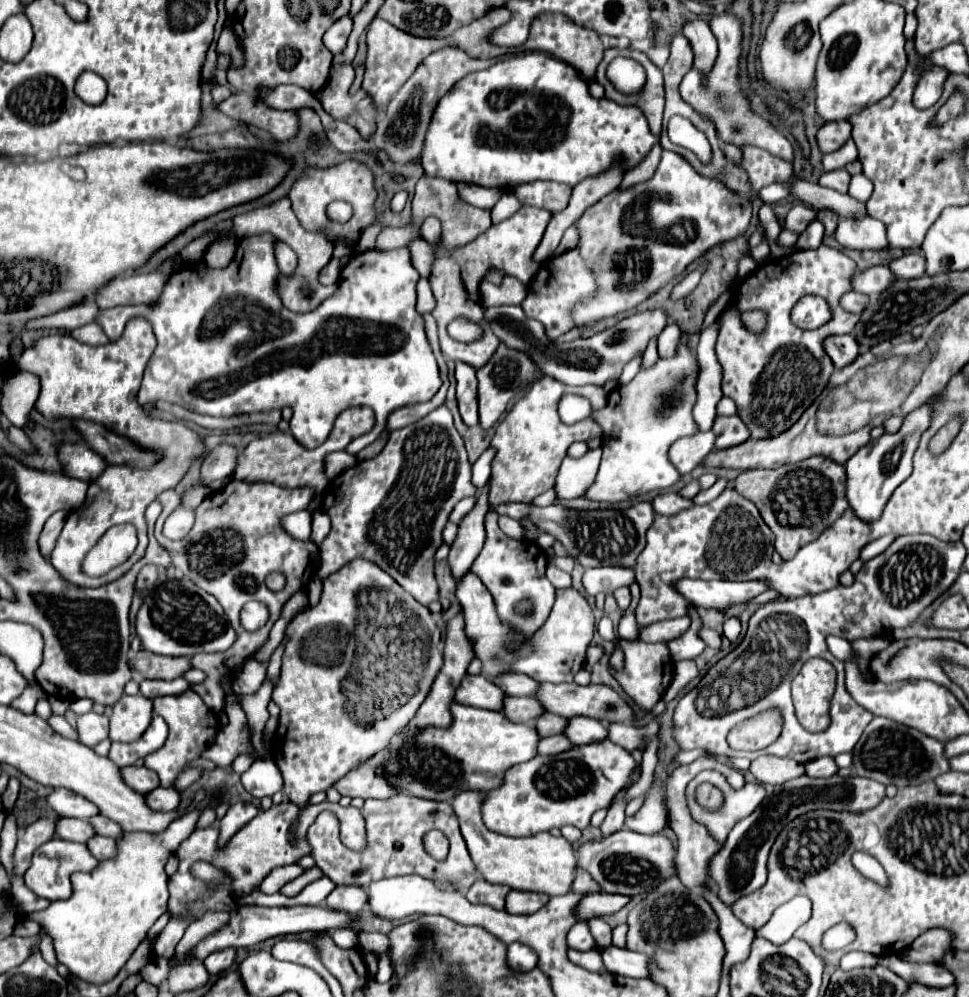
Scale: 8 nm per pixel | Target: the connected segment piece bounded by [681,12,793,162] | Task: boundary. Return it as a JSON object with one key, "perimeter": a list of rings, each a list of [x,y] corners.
{"perimeter":[[[721,12],[713,14],[709,20],[709,26],[719,42],[719,56],[713,64],[713,68],[703,74],[701,70],[689,71],[689,74],[681,82],[681,94],[689,106],[715,122],[715,130],[721,142],[735,144],[735,146],[759,146],[775,156],[781,156],[785,160],[793,160],[793,146],[791,142],[765,118],[761,118],[747,100],[741,84],[739,84],[739,62],[741,62],[741,42],[743,42],[743,30],[741,20],[735,14]]]}

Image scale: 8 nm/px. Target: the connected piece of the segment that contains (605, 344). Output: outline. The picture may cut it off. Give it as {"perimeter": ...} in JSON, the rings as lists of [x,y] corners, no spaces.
{"perimeter":[[[493,306],[485,310],[487,320],[491,322],[491,328],[495,330],[497,338],[501,342],[507,342],[507,346],[515,350],[529,352],[539,370],[543,370],[547,376],[567,384],[567,386],[605,386],[609,380],[617,380],[623,372],[623,366],[633,360],[635,356],[641,356],[649,344],[649,340],[657,338],[661,330],[667,326],[667,310],[665,308],[653,308],[645,312],[631,314],[623,320],[619,320],[615,326],[605,328],[603,332],[593,334],[591,338],[573,340],[571,344],[555,344],[545,338],[545,330],[539,322],[527,318],[521,310],[521,306]]]}

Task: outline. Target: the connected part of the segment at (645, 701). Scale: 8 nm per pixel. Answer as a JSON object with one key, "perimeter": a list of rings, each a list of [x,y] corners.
{"perimeter":[[[619,640],[619,646],[625,654],[625,662],[621,670],[611,668],[611,676],[623,686],[623,690],[639,704],[641,710],[651,710],[657,700],[663,698],[667,686],[673,676],[673,660],[665,644],[647,644],[647,642],[627,642]]]}

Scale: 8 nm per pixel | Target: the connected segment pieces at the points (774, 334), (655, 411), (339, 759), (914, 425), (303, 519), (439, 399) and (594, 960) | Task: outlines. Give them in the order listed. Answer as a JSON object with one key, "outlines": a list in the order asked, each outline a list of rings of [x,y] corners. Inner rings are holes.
{"outlines":[[[[821,244],[815,250],[801,250],[769,260],[769,264],[761,264],[755,274],[739,282],[731,306],[721,314],[715,352],[723,368],[723,396],[735,400],[737,414],[749,426],[751,438],[775,436],[787,430],[827,386],[833,374],[833,362],[823,350],[823,340],[833,334],[849,334],[861,318],[859,314],[845,312],[839,304],[841,296],[853,290],[851,280],[855,272],[857,266],[849,256]],[[805,294],[819,294],[831,302],[835,318],[827,326],[819,330],[799,330],[791,326],[791,306]],[[745,310],[765,310],[769,314],[763,336],[755,336],[743,328],[741,314]]],[[[683,332],[677,356],[659,358],[653,368],[641,370],[629,384],[609,394],[607,406],[595,414],[595,420],[603,426],[601,468],[583,498],[623,502],[625,494],[637,498],[653,490],[671,488],[679,482],[681,474],[667,460],[667,450],[677,438],[697,432],[695,420],[691,418],[697,372],[699,366],[693,352],[687,348],[687,334]]],[[[355,560],[323,580],[319,604],[307,606],[291,618],[285,640],[281,676],[271,698],[281,708],[279,726],[271,742],[271,756],[283,772],[283,792],[299,808],[307,808],[311,794],[329,790],[359,762],[383,750],[391,736],[415,716],[419,702],[427,696],[443,664],[439,650],[441,630],[429,616],[429,610],[417,604],[389,574],[373,562]],[[381,622],[385,622],[385,632],[377,626]],[[345,704],[361,704],[361,720],[353,718]]],[[[925,404],[903,420],[903,426],[897,434],[883,434],[879,440],[871,440],[855,456],[849,458],[849,462],[845,464],[845,474],[847,474],[845,492],[847,492],[847,502],[859,520],[863,520],[863,522],[879,520],[879,516],[881,516],[885,504],[889,502],[891,494],[895,492],[895,488],[911,474],[913,454],[917,450],[919,434],[923,434],[923,430],[927,430],[929,420],[931,420],[929,406]]],[[[307,510],[301,512],[293,512],[281,518],[281,524],[285,528],[285,532],[297,540],[309,540],[311,534],[311,514]]],[[[441,366],[441,378],[443,378],[443,386],[439,388],[439,392],[425,404],[411,404],[411,406],[403,406],[397,408],[395,412],[389,414],[387,420],[387,432],[393,432],[397,428],[405,428],[421,418],[425,418],[429,412],[433,412],[437,406],[441,406],[445,402],[445,394],[449,388],[449,378],[447,378],[447,366]]],[[[569,948],[567,950],[567,958],[577,964],[577,966],[583,966],[591,972],[599,972],[599,974],[607,974],[607,968],[605,964],[601,962],[601,954],[599,950],[589,950],[589,952],[579,952],[579,950],[573,950]]]]}

